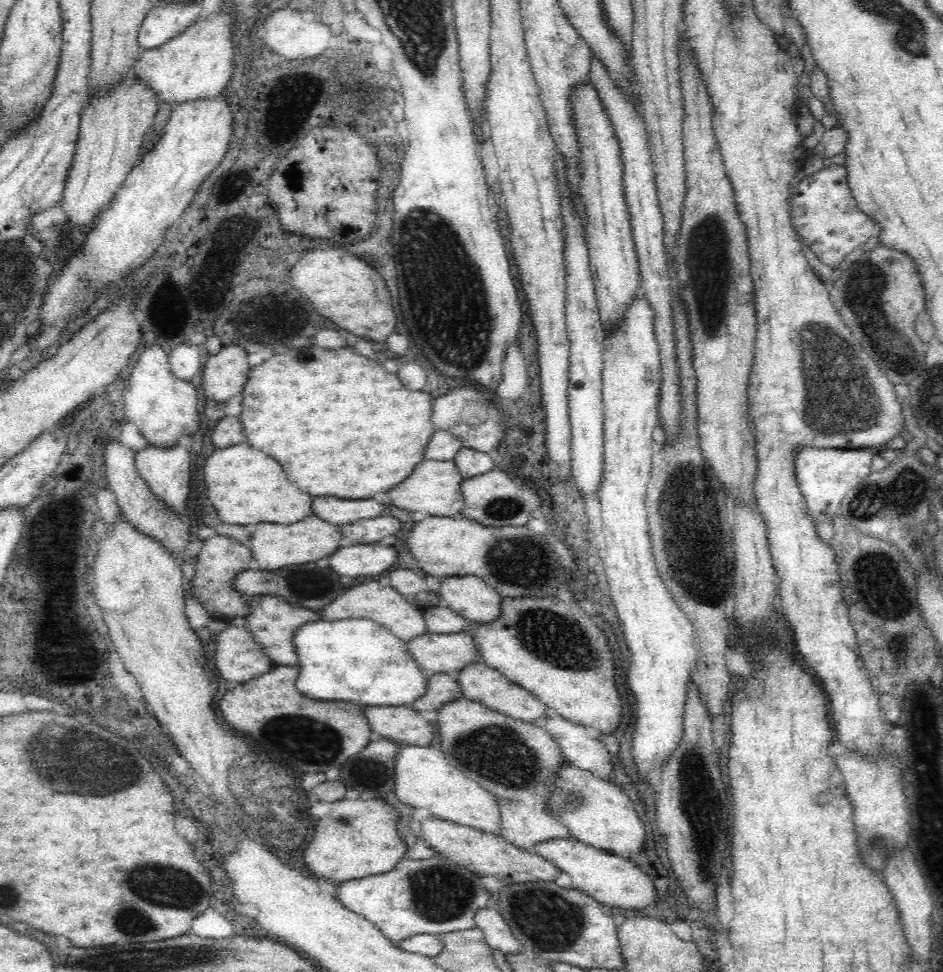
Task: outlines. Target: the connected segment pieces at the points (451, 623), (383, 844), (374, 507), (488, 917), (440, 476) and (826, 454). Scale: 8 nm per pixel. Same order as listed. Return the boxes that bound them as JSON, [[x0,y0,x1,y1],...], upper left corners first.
[[422,605,468,634],[302,795,408,884],[312,496,385,525],[474,903,523,955],[386,459,464,517],[794,446,876,526]]

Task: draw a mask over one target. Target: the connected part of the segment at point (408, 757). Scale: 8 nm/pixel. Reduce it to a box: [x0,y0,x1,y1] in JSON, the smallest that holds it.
[394,744,501,835]

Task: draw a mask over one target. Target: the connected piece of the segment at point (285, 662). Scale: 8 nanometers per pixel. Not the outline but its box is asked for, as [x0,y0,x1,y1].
[242,595,318,668]

